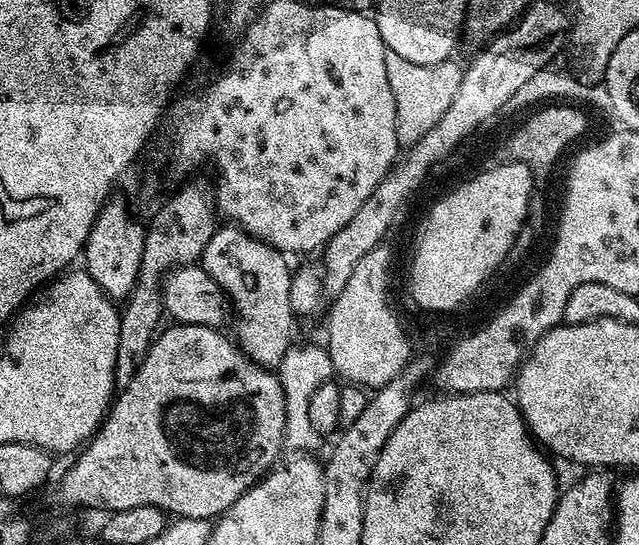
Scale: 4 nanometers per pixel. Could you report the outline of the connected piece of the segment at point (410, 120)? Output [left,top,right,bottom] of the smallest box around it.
[386,52,464,148]

